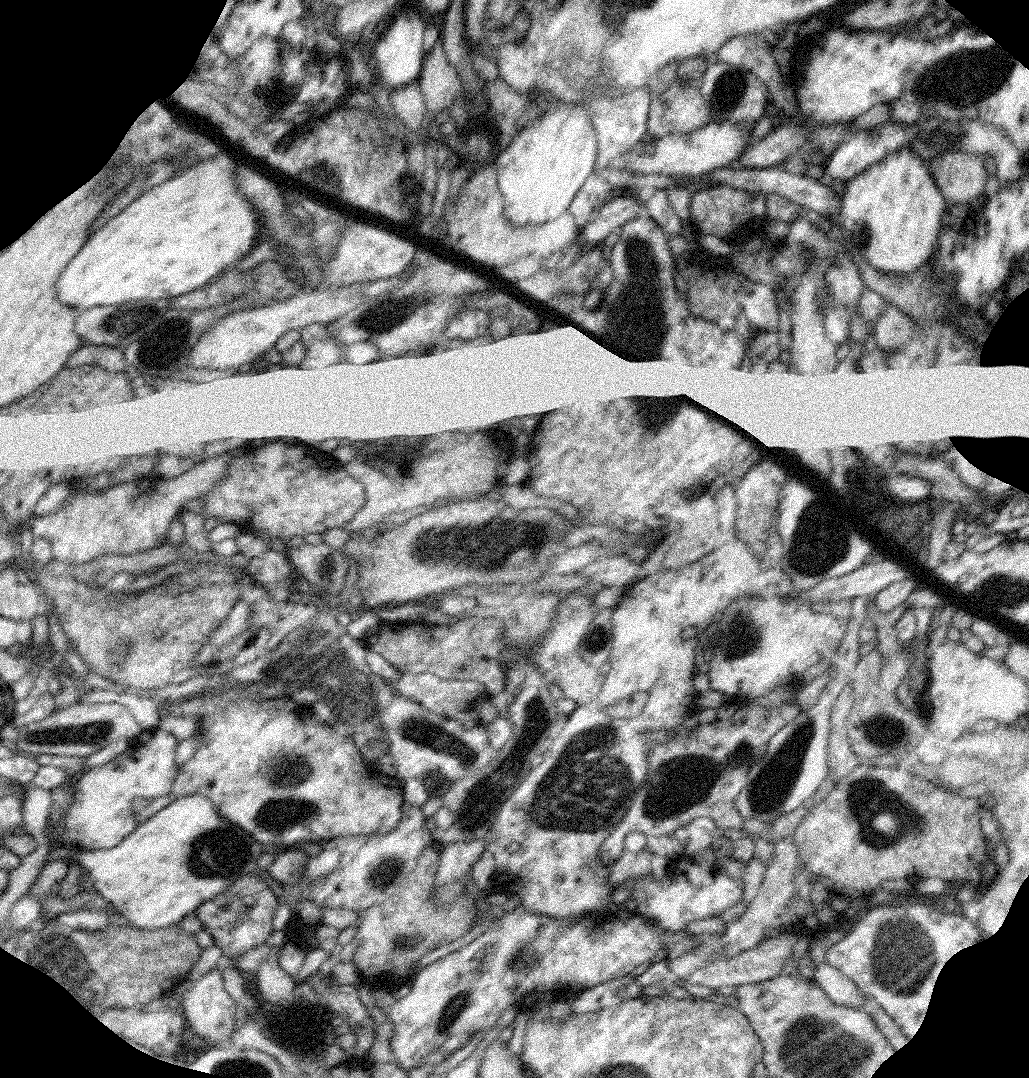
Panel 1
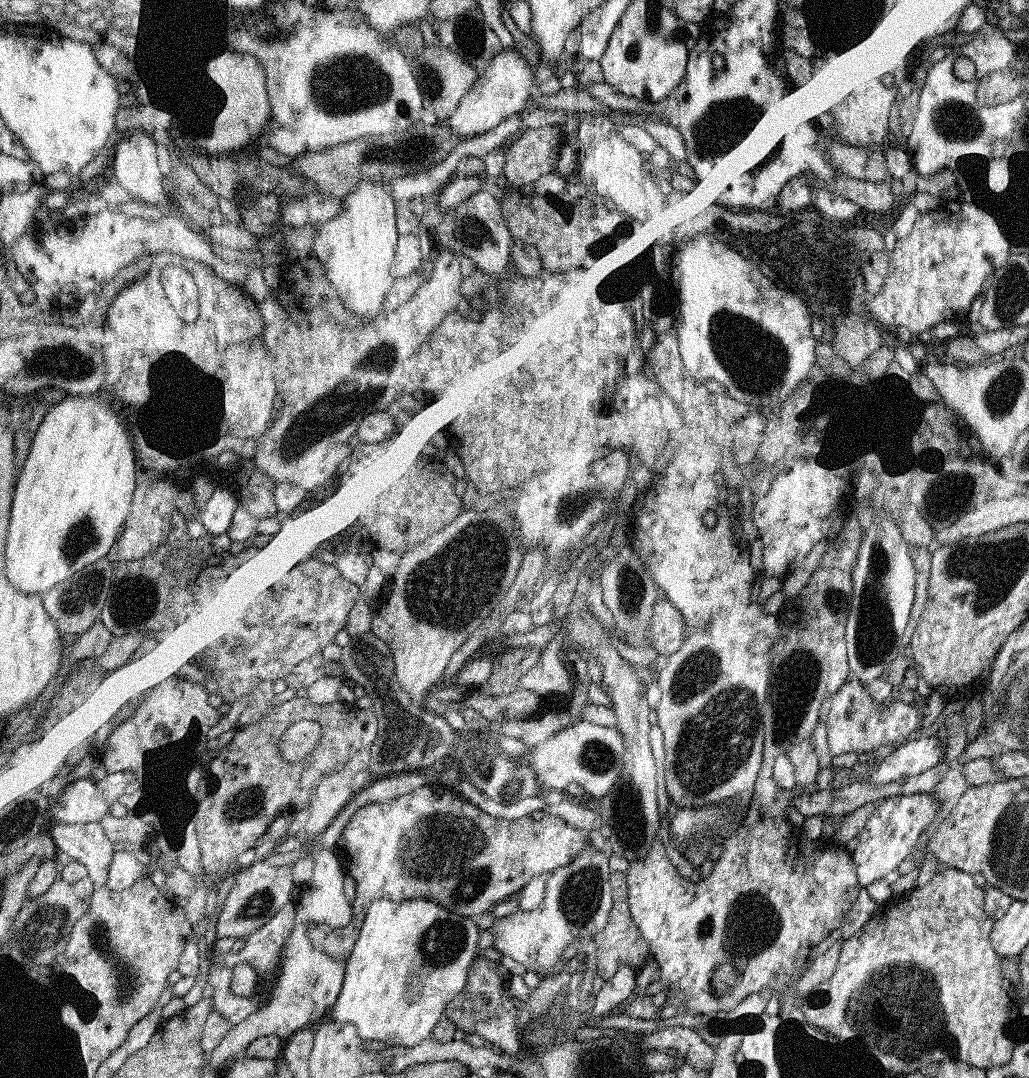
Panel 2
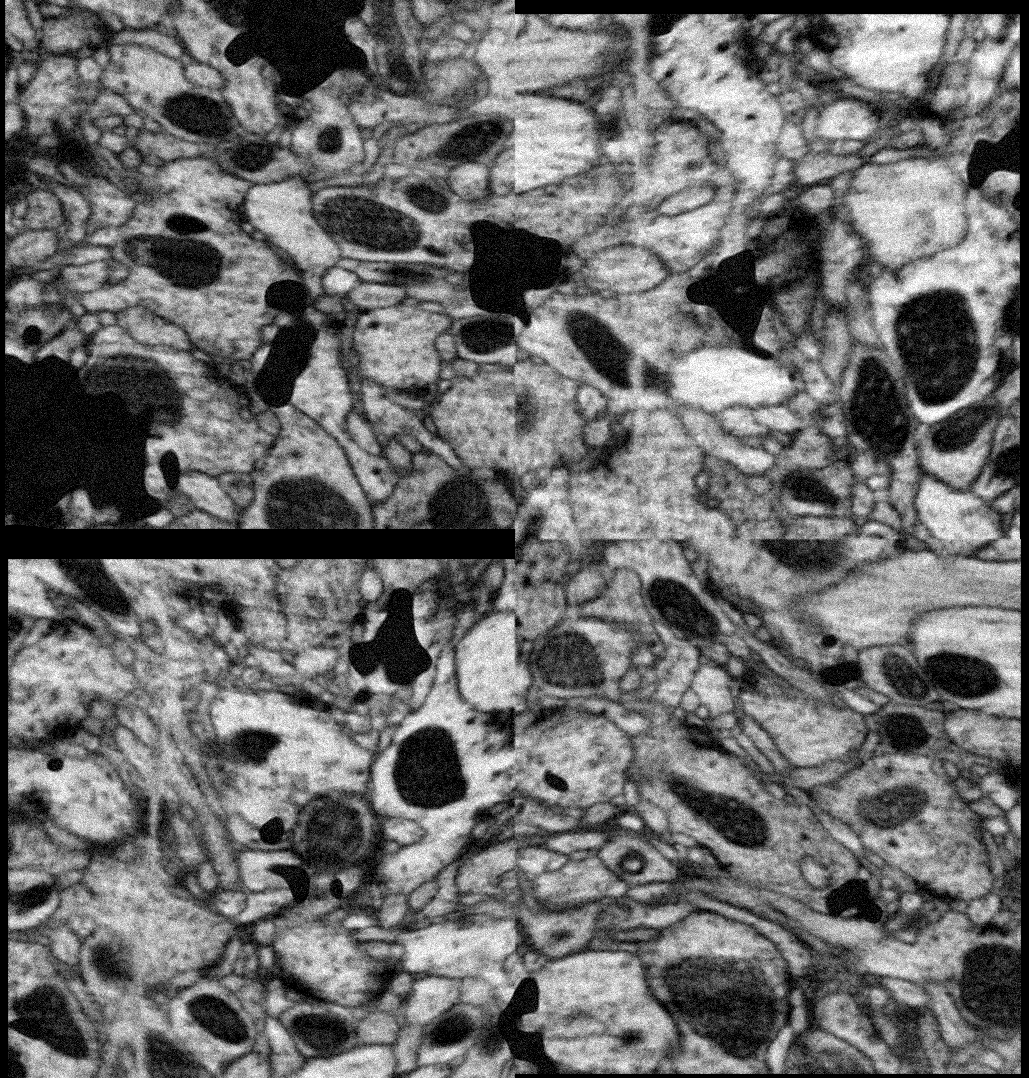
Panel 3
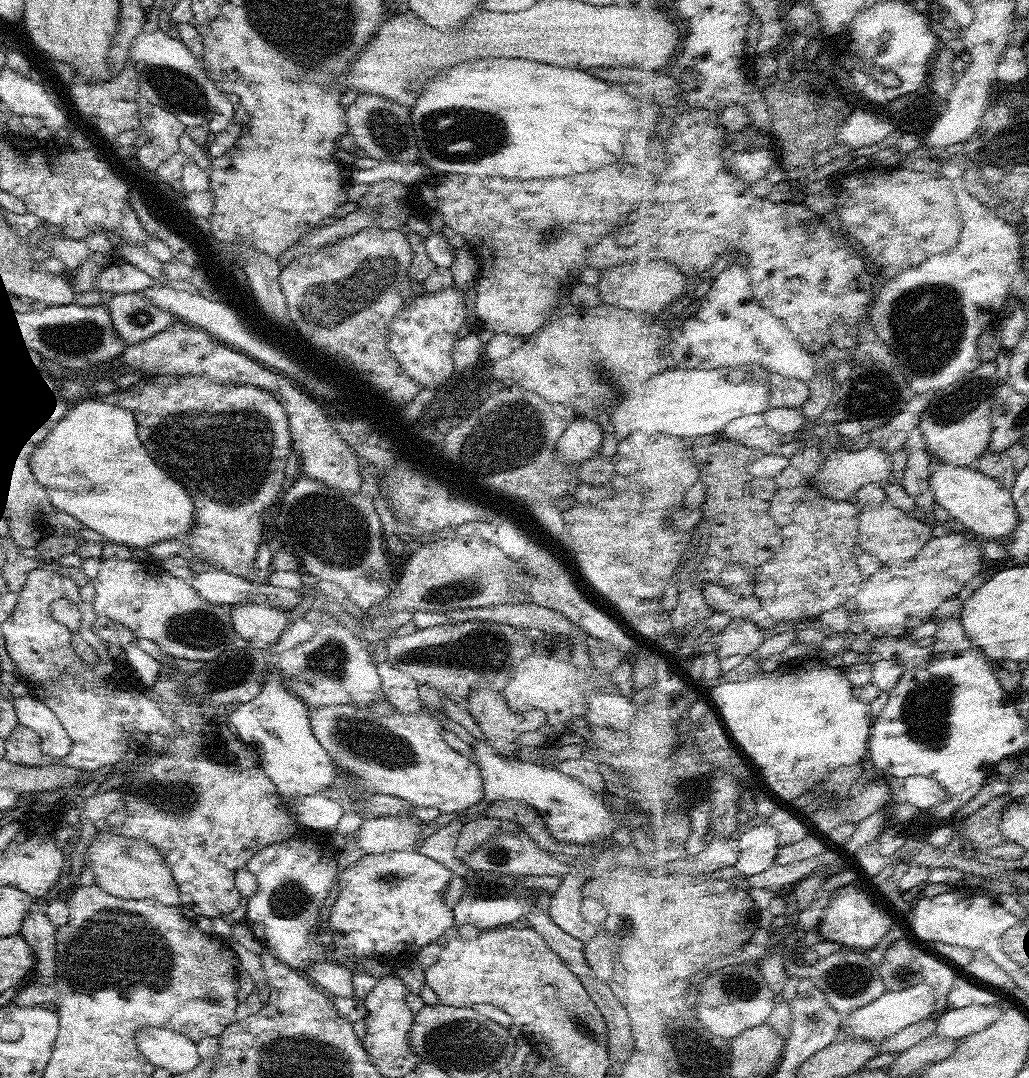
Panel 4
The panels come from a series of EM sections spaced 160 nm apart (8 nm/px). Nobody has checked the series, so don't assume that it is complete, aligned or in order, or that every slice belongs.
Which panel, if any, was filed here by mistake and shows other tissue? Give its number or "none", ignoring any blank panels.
none

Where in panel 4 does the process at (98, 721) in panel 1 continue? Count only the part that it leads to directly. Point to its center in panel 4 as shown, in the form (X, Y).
(135, 319)

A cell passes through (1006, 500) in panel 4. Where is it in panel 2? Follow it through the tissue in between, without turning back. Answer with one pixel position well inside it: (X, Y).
(502, 90)

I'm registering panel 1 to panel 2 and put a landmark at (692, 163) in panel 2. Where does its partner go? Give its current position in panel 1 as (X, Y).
(879, 343)

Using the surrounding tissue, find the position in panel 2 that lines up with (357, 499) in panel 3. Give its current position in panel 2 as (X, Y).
(1009, 787)

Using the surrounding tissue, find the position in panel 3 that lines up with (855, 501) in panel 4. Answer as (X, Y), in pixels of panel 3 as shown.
(856, 519)

